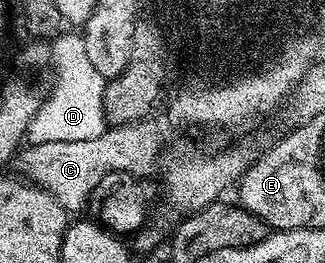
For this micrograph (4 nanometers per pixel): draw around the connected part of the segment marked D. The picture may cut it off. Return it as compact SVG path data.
M76 33L64 34L58 35L50 45L51 66L57 68L57 84L52 85L47 100L30 122L27 138L32 145L95 139L107 128L103 108L107 80L89 60L82 37Z

